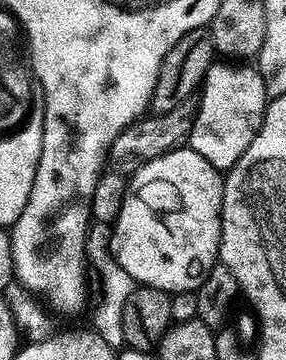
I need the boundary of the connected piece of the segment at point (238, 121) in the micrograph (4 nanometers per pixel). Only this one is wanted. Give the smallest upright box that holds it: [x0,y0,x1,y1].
[186,61,270,173]

